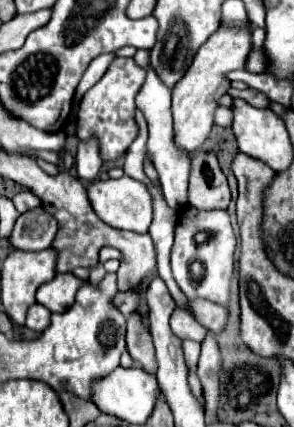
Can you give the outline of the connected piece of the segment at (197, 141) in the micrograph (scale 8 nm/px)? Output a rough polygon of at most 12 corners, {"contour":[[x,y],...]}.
{"contour":[[216,30],[172,90],[176,144],[200,150],[252,30]]}

